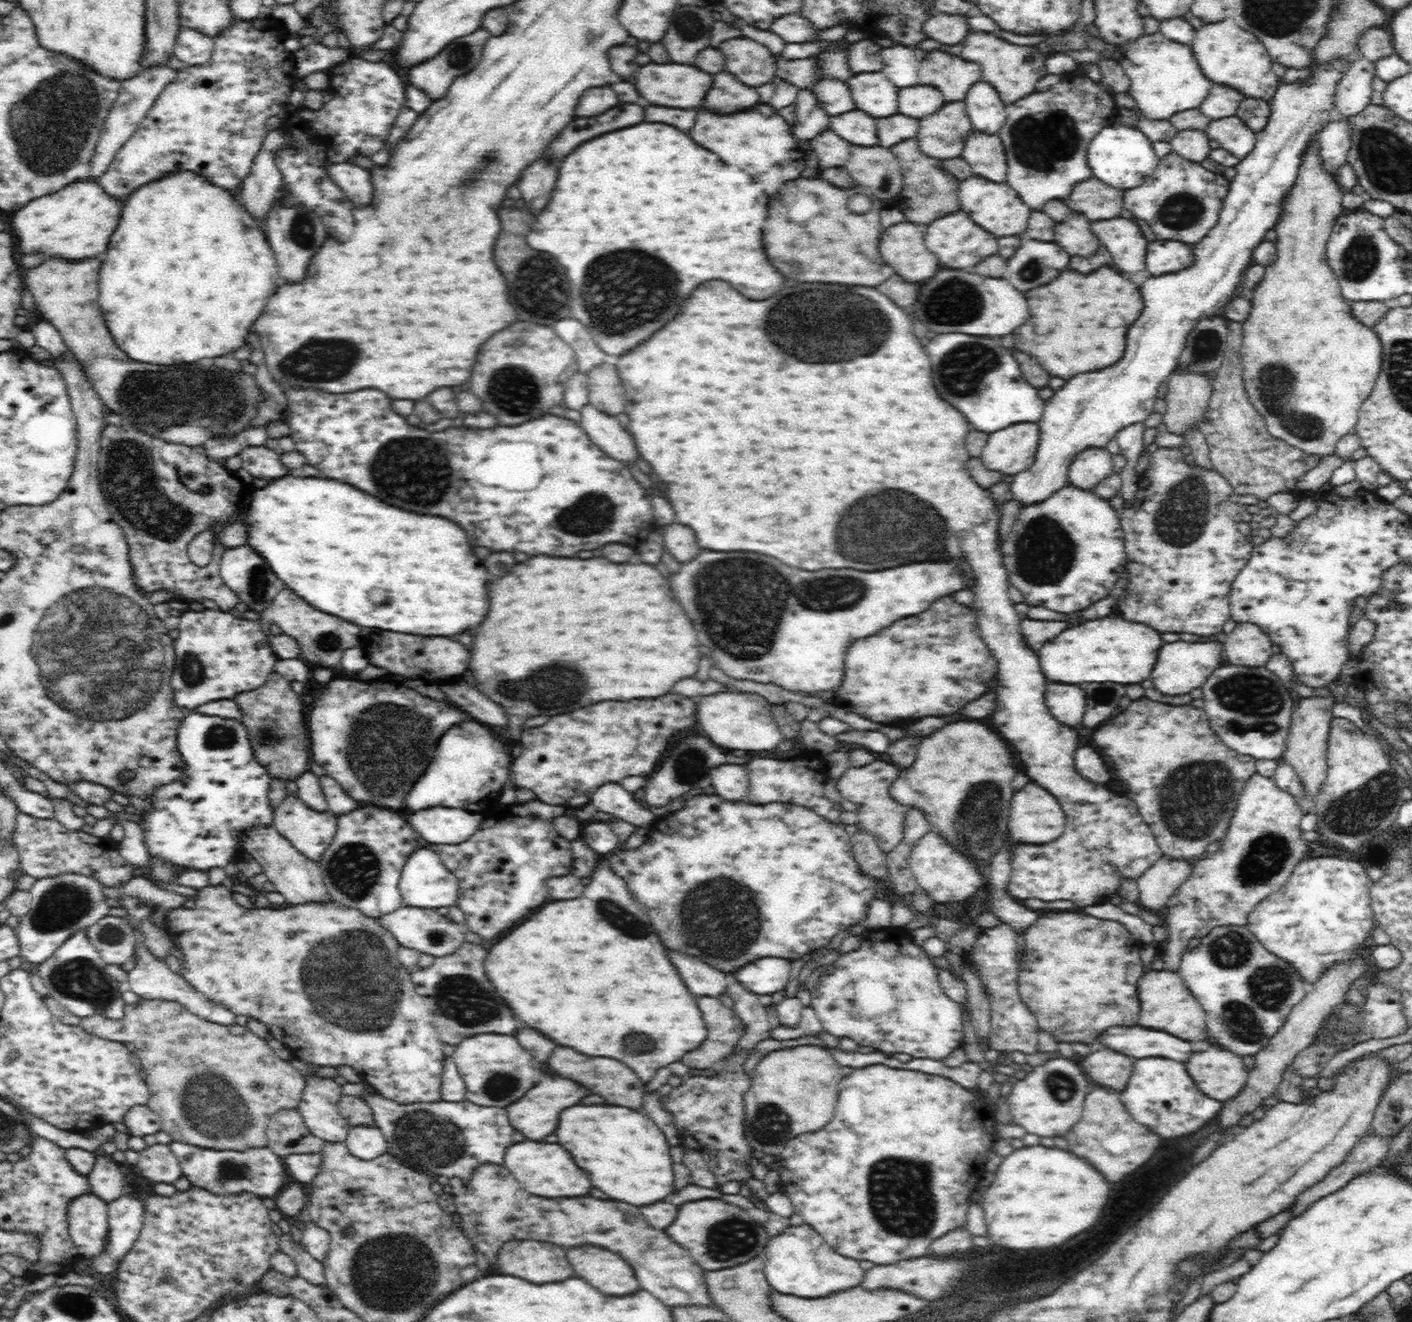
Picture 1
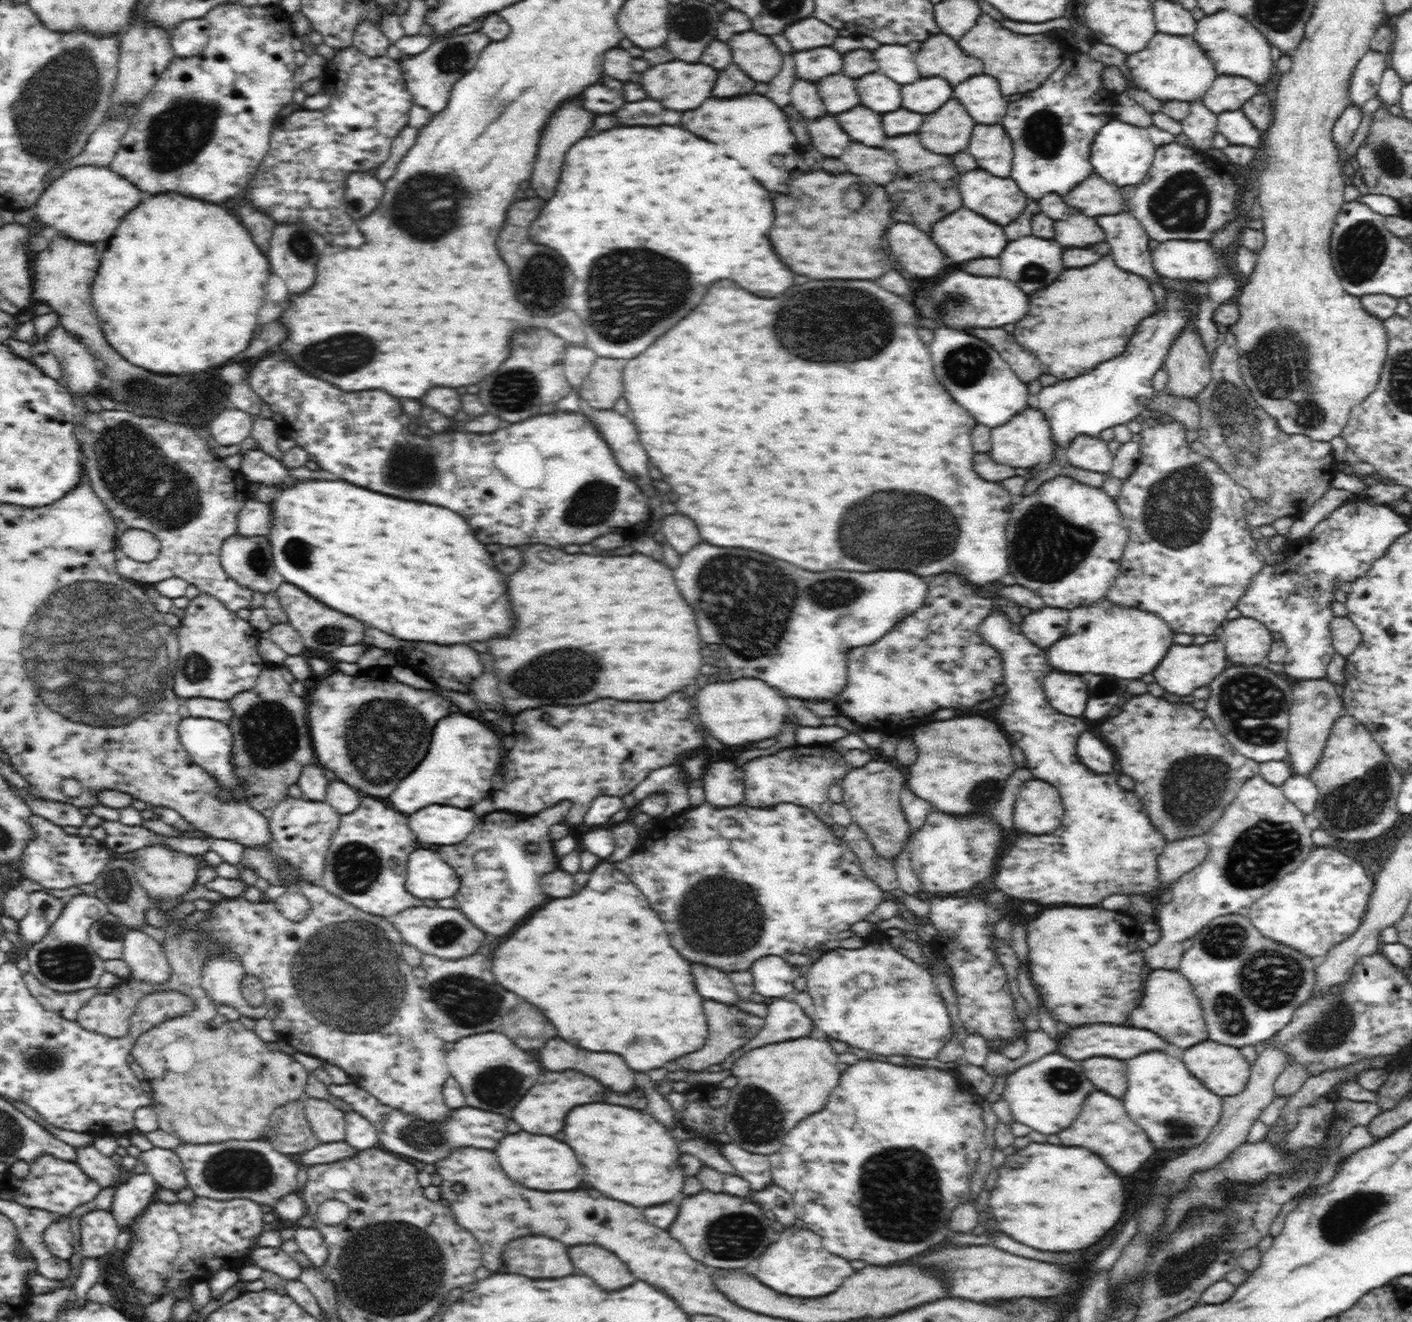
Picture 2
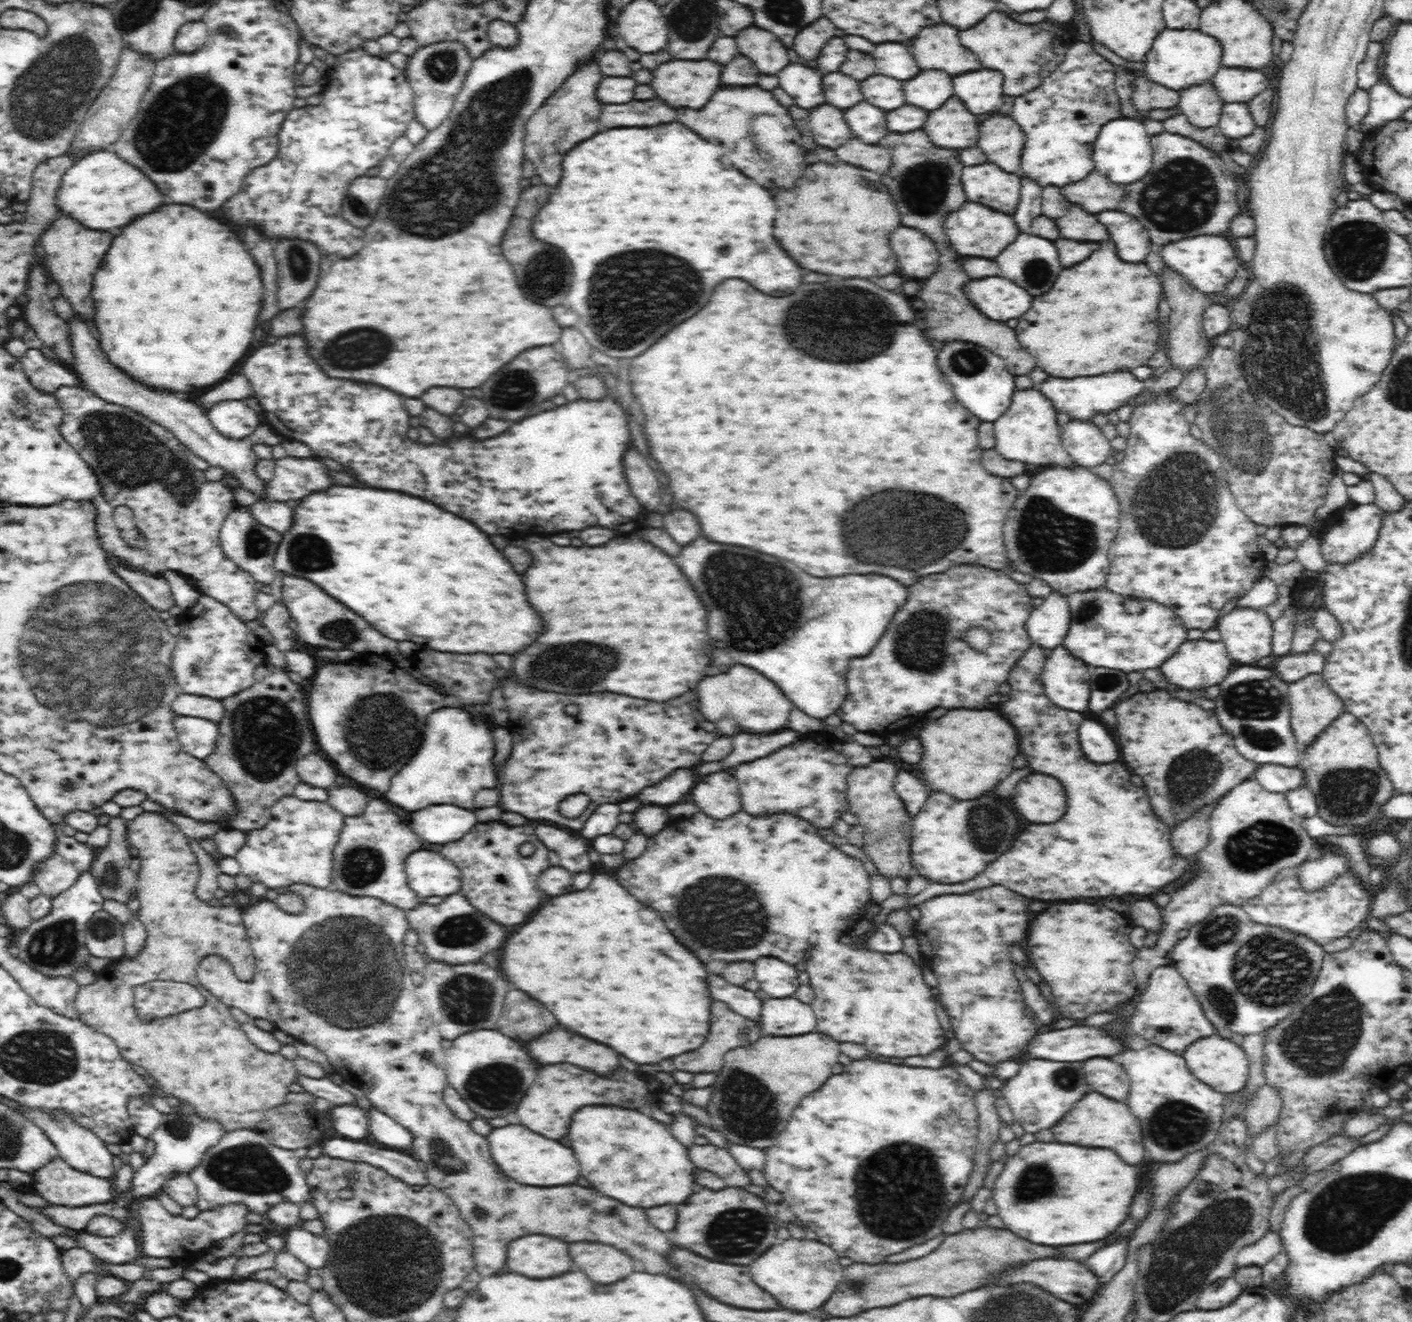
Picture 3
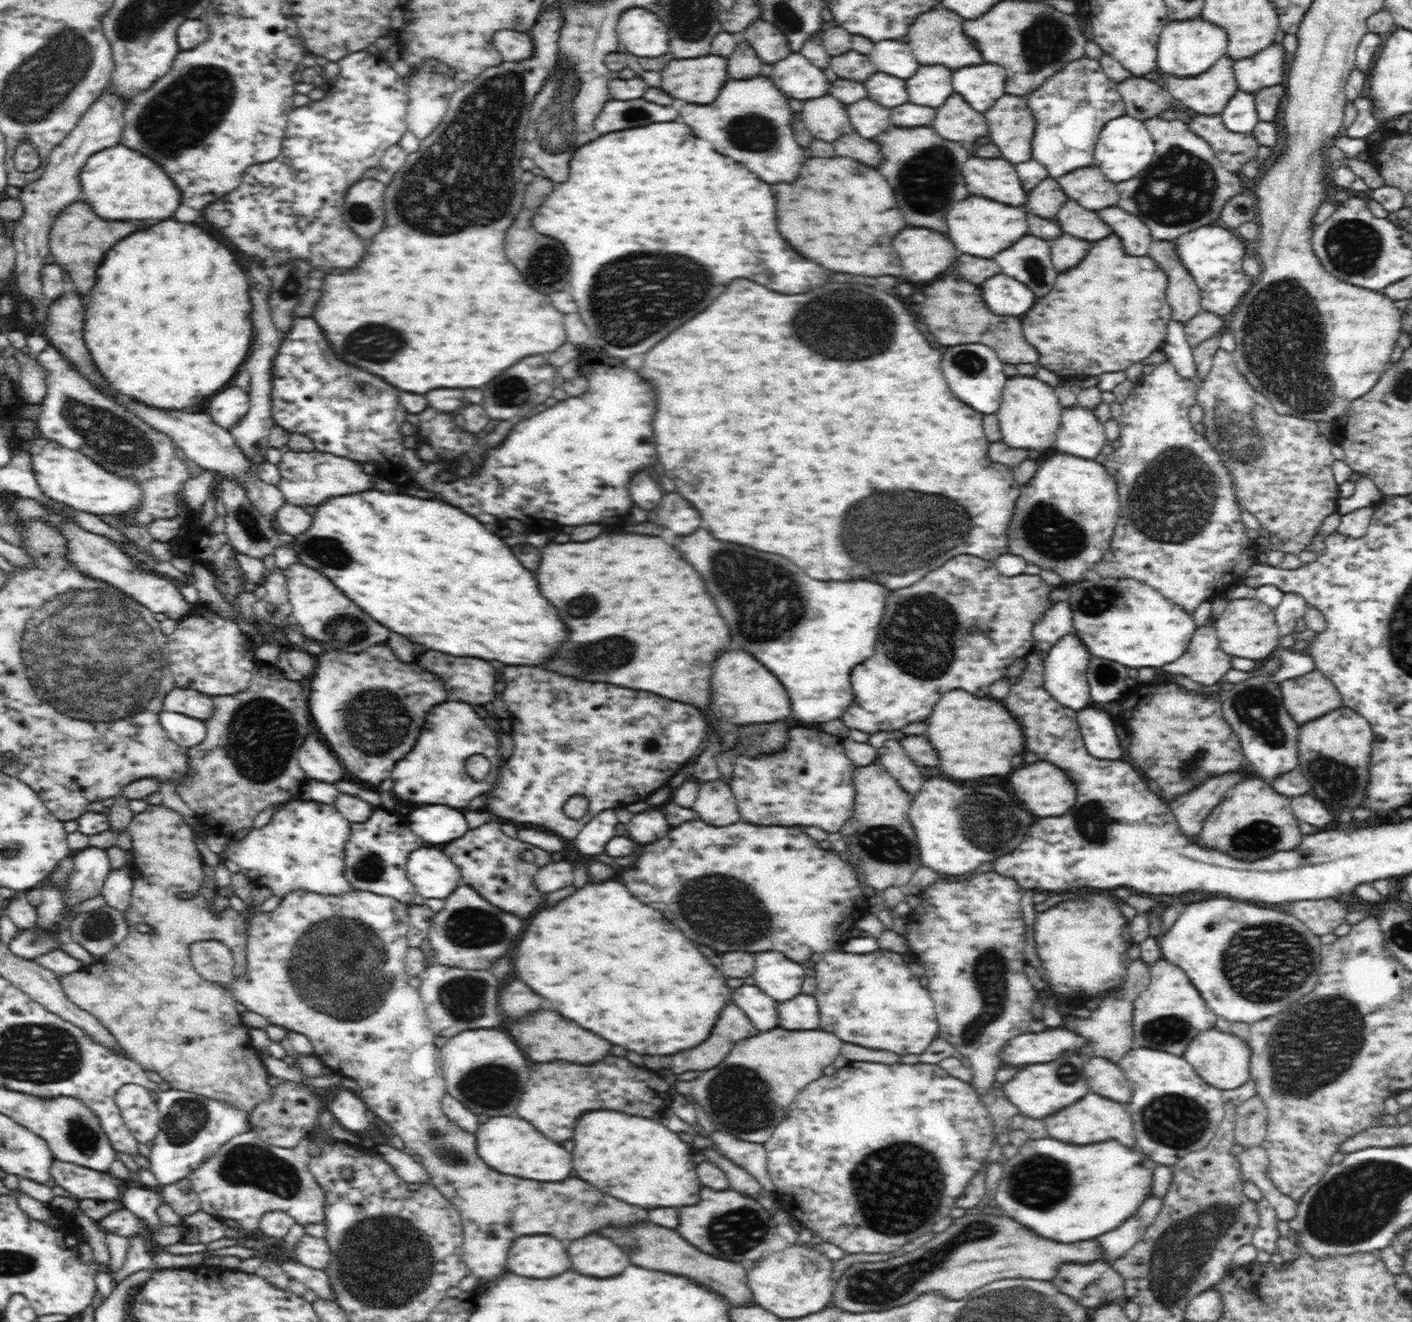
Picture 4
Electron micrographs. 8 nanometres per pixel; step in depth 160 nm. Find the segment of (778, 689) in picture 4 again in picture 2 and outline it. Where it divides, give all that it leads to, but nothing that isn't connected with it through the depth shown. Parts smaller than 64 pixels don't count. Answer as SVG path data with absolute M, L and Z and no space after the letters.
M732 680L706 684L696 694L696 710L704 726L716 740L727 746L738 746L746 742L760 742L780 734L791 706L778 690L762 680Z

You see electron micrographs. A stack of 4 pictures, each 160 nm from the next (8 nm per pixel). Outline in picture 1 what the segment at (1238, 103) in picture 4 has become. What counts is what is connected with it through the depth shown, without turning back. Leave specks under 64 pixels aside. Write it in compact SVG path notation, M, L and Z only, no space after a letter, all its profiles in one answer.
M1238 115L1211 120L1205 131L1208 137L1219 142L1219 148L1240 160L1246 158L1256 144L1256 133Z

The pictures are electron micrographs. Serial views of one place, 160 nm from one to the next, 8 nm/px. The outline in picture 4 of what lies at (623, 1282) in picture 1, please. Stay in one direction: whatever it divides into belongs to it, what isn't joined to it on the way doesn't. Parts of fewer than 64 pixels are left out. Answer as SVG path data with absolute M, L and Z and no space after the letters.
M584 1236L582 1240L570 1242L568 1256L576 1272L596 1278L616 1276L630 1266L628 1256L608 1238L600 1236Z

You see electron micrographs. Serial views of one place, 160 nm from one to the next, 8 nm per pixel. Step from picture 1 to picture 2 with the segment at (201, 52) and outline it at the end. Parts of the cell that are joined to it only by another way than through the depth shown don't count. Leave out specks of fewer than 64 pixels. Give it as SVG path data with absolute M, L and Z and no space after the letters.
M205 17L180 22L170 32L170 42L175 56L188 58L200 54L208 44L209 28L209 22Z

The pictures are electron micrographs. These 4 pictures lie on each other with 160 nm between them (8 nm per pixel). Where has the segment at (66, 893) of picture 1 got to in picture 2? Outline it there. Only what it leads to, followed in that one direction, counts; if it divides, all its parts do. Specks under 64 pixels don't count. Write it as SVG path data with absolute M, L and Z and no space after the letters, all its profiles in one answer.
M34 891L29 894L31 908L22 920L18 921L18 930L22 944L37 943L47 933L50 925L60 916L68 898L57 898L46 891Z

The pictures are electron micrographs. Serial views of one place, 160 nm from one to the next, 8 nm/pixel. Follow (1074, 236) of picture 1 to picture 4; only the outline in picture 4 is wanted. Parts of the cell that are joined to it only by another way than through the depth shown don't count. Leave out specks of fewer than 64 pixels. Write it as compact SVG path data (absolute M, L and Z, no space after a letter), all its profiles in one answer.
M1068 200L1062 206L1056 220L1066 234L1072 234L1072 236L1082 238L1082 240L1094 242L1094 240L1102 240L1102 238L1112 234L1110 226L1104 224L1096 212L1090 212L1090 210L1082 208L1074 200Z

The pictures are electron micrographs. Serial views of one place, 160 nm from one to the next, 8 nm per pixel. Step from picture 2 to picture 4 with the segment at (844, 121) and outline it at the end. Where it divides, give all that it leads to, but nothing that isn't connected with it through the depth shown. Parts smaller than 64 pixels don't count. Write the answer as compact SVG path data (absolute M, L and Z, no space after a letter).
M860 100L854 106L848 106L848 116L856 132L864 138L874 138L890 126L890 110L874 100Z

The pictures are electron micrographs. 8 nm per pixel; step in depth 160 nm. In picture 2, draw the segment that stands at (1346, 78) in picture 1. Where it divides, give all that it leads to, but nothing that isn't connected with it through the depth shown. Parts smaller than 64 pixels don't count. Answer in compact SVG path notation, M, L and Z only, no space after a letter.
M1372 49L1363 56L1350 78L1350 105L1362 108L1375 97L1382 73L1388 67L1388 59L1386 54Z

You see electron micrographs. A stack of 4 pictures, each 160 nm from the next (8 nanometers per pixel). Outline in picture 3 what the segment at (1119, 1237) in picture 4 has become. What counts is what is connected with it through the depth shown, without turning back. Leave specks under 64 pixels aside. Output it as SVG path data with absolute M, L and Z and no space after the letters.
M1131 1235L1129 1238L1120 1238L1120 1240L1116 1240L1116 1242L1110 1242L1110 1244L1104 1244L1102 1248L1098 1248L1092 1256L1088 1256L1086 1260L1084 1260L1084 1264L1086 1266L1090 1266L1090 1271L1092 1271L1092 1274L1096 1275L1096 1279L1100 1281L1100 1288L1102 1288L1107 1282L1110 1282L1112 1280L1112 1277L1119 1271L1124 1268L1124 1264L1126 1264L1126 1258L1128 1257L1129 1254L1129 1240L1131 1238Z

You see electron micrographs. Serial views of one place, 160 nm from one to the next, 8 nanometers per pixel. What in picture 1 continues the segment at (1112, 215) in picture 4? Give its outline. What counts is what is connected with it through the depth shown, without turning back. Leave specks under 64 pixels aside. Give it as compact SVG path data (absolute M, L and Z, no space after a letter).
M1126 218L1096 220L1092 224L1092 230L1112 254L1118 270L1130 274L1138 274L1146 270L1144 256L1146 256L1148 240L1144 238L1138 224Z

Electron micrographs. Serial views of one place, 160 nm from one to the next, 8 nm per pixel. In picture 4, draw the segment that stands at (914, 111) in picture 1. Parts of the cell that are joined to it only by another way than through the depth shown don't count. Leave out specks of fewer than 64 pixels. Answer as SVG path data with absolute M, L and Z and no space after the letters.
M922 66L910 80L906 80L906 88L912 104L938 108L946 102L950 94L954 94L950 84L950 70L942 66Z

